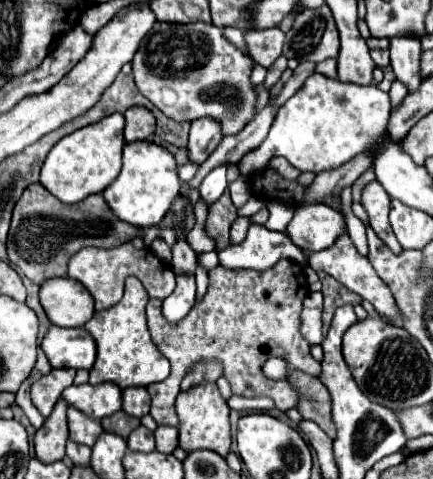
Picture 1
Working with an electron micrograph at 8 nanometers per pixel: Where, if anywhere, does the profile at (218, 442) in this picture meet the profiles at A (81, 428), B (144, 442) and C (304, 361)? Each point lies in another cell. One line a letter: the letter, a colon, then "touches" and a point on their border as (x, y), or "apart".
A: apart
B: apart
C: touches (175, 410)

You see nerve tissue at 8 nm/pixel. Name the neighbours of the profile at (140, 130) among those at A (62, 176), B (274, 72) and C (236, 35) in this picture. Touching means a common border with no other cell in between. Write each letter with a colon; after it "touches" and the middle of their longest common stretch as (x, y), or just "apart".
A: touches (123, 128)
B: apart
C: apart

